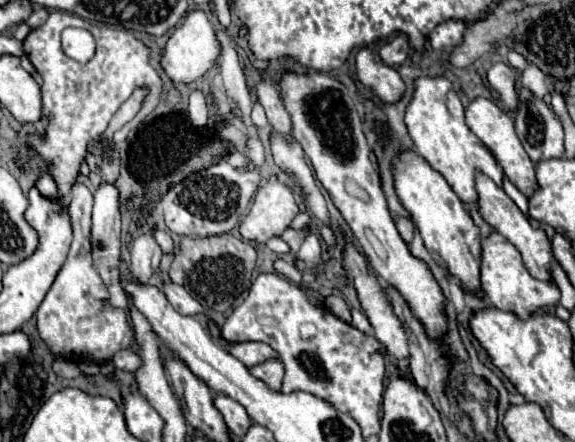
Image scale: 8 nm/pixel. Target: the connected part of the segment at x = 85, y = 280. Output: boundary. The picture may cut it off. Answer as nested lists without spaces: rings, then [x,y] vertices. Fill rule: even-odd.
[[[76,182],[72,188],[72,202],[70,202],[70,220],[74,230],[74,240],[68,252],[68,258],[58,272],[54,284],[50,286],[46,298],[42,300],[36,318],[38,318],[38,332],[42,340],[52,348],[54,356],[62,356],[68,360],[76,360],[82,350],[92,354],[100,364],[106,364],[112,352],[126,348],[134,342],[134,332],[126,318],[126,312],[120,308],[102,308],[102,300],[106,298],[104,284],[96,270],[92,268],[90,258],[90,214],[92,214],[92,194],[90,190]]]

